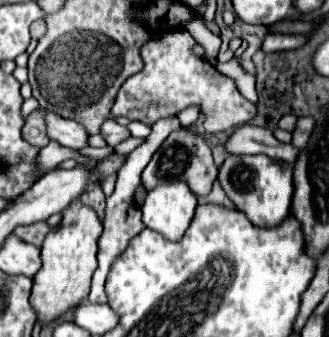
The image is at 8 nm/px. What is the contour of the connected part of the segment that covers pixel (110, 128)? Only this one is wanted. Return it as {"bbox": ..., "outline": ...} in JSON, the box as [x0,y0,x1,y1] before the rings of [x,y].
{"bbox":[101,116,129,146],"outline":[[[111,116],[111,118],[105,120],[105,124],[101,124],[101,136],[105,138],[105,142],[107,142],[109,146],[115,146],[115,144],[119,144],[121,140],[129,138],[129,130],[123,128],[123,126],[119,126],[119,124],[115,122],[115,118]]]}

